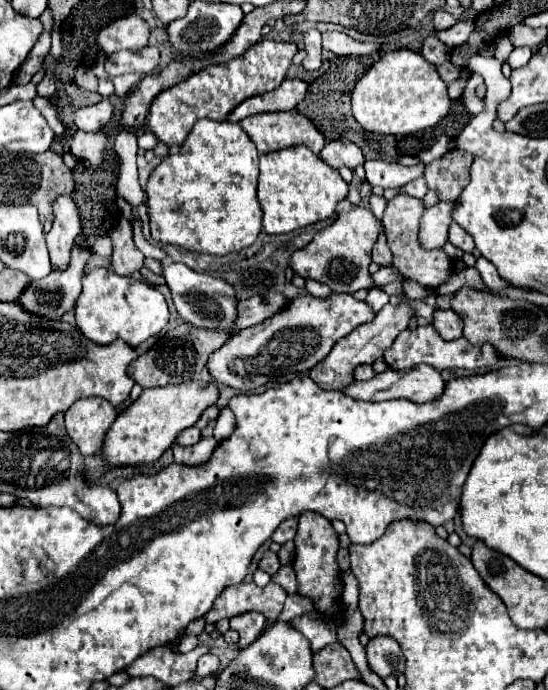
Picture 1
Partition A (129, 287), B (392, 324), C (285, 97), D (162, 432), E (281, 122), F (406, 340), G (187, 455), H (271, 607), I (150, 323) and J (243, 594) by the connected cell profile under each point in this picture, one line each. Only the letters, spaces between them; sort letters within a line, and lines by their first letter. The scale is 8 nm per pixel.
A I
B
C
D
E
F
G
H J

